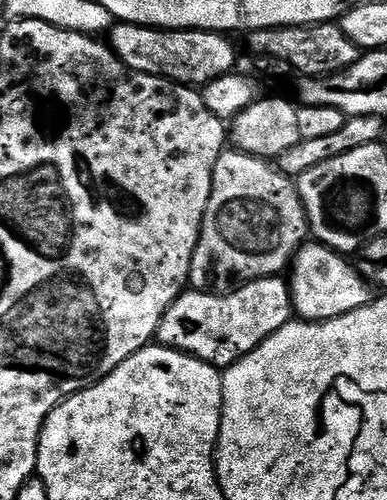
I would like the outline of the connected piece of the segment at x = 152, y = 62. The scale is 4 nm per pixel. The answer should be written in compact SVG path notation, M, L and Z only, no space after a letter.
M114 22L107 32L109 48L131 70L148 75L162 75L175 83L204 85L230 74L237 63L237 47L229 35L218 38L214 31L185 29L180 32L181 47L177 48L178 32L163 27L140 27L138 23Z

